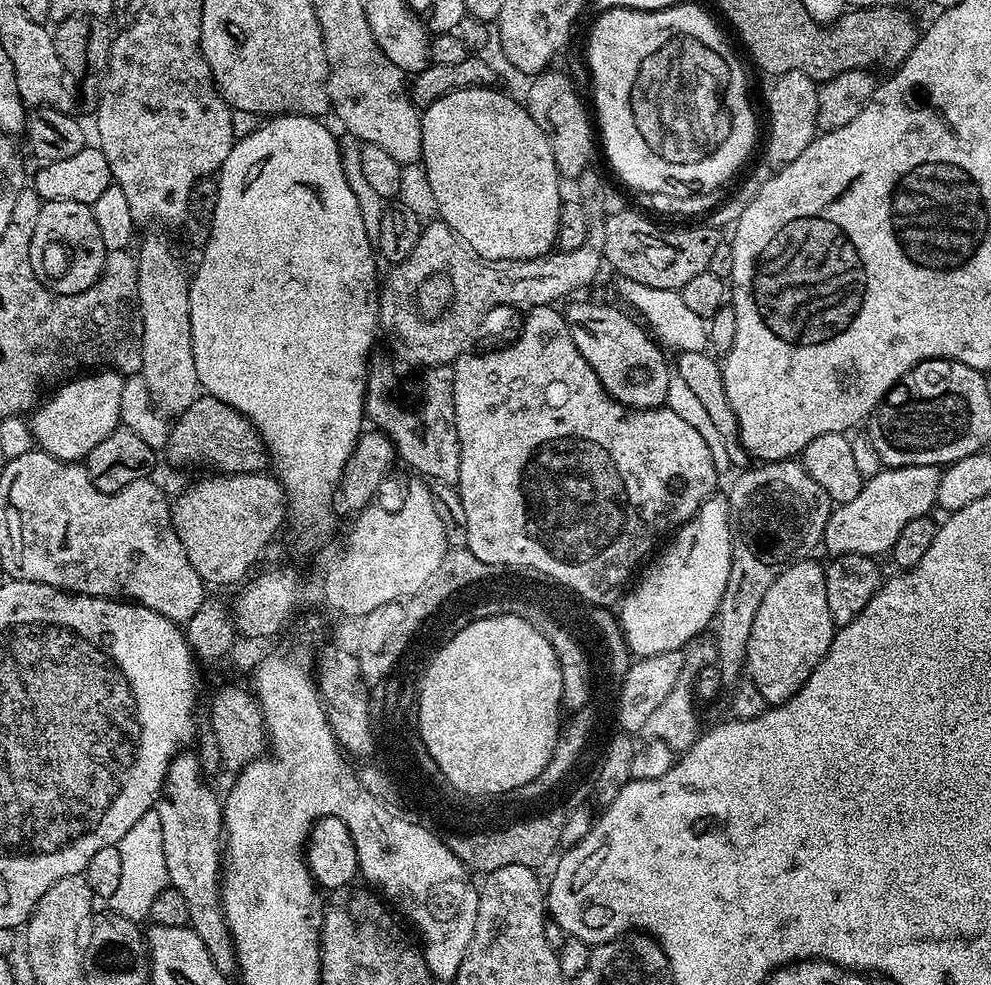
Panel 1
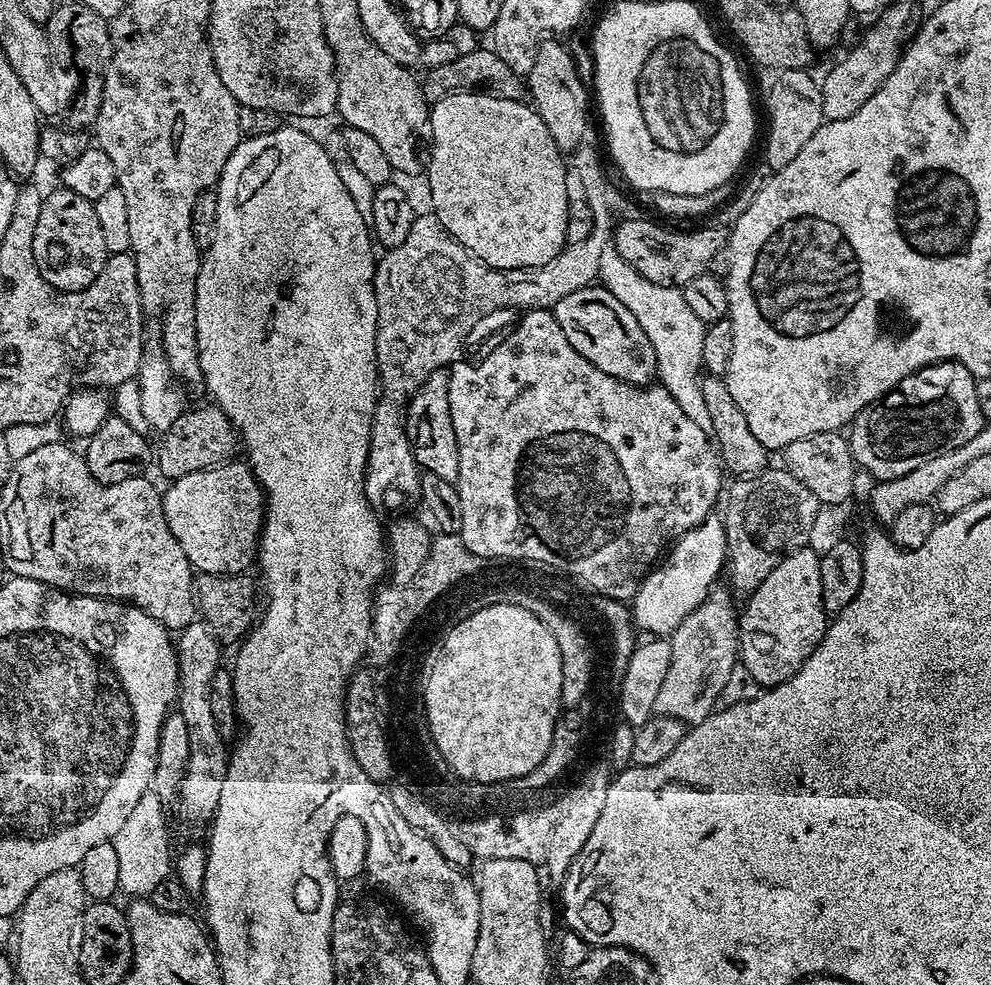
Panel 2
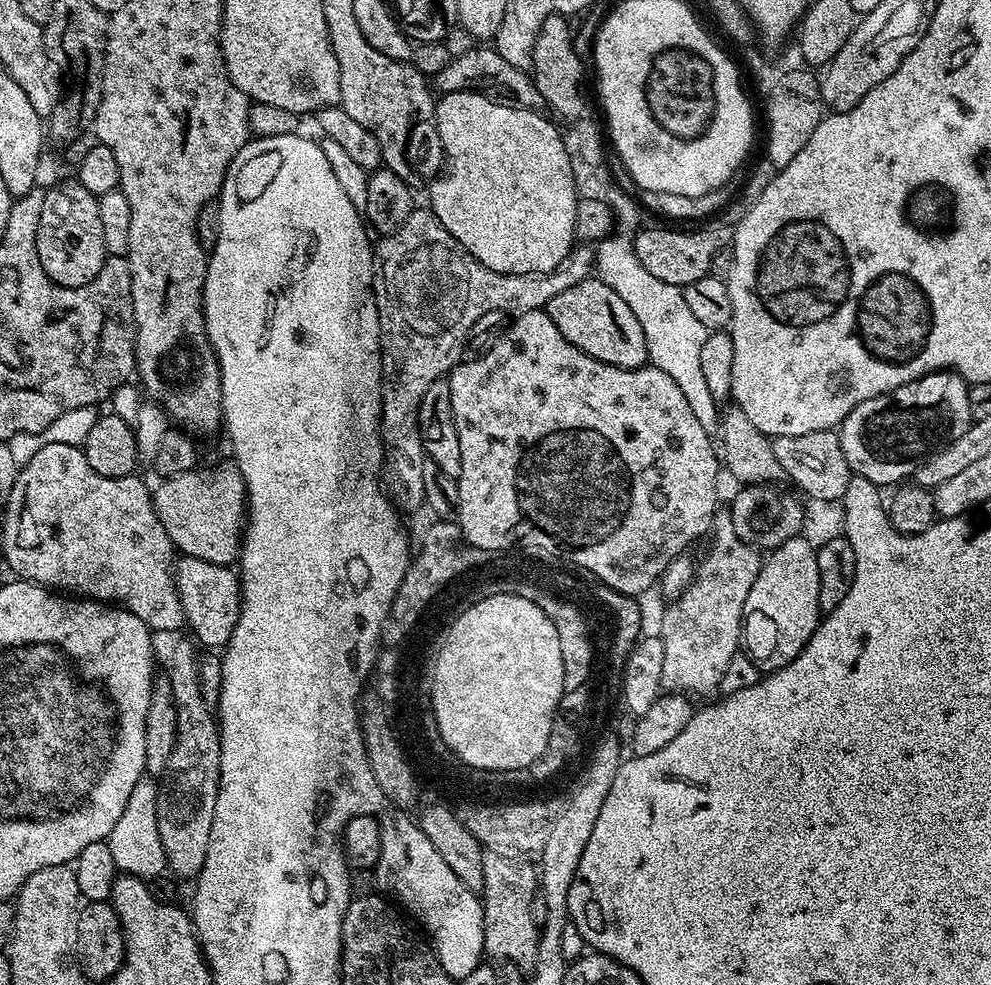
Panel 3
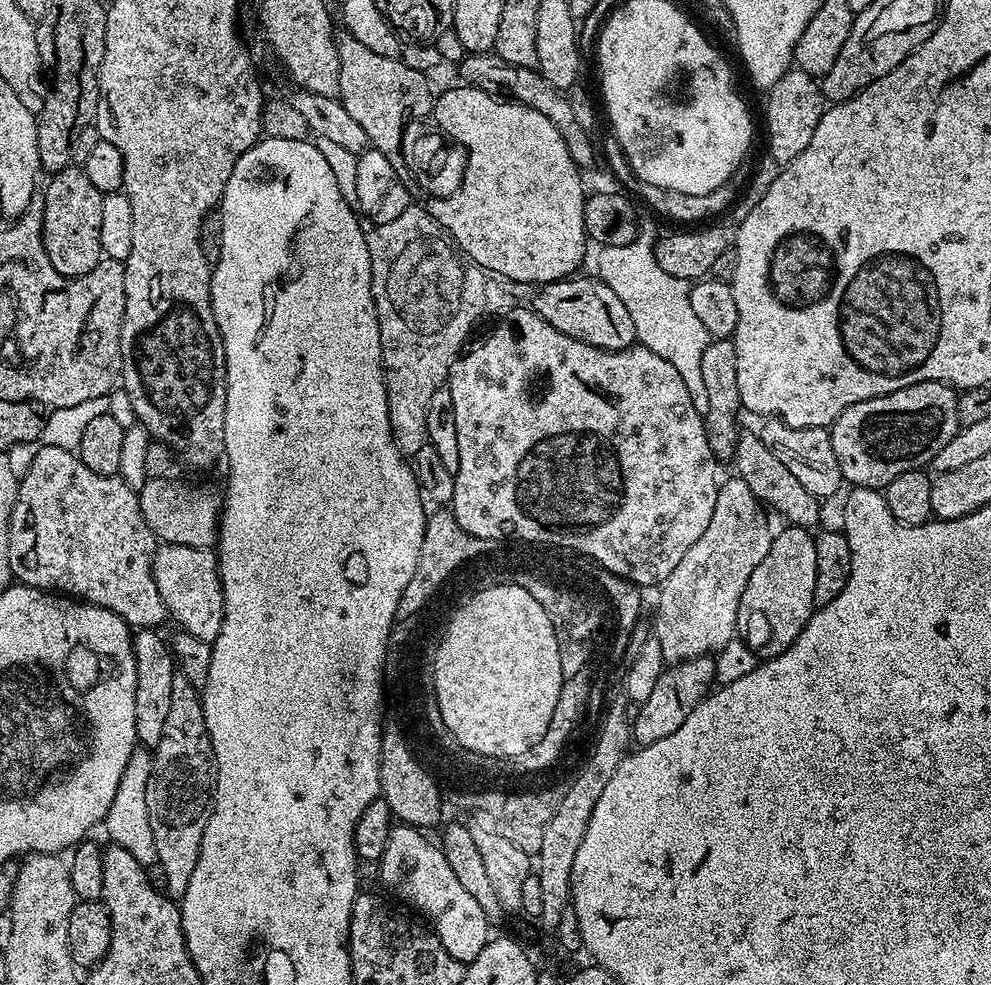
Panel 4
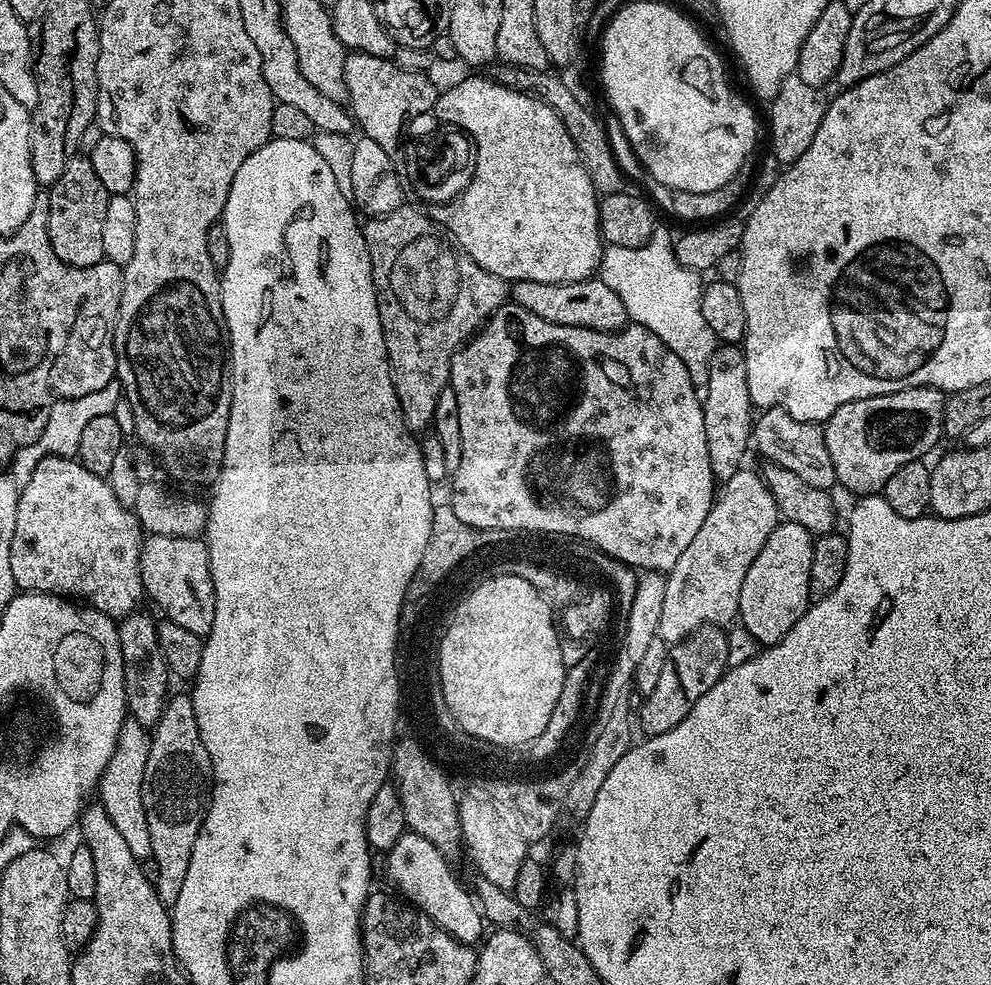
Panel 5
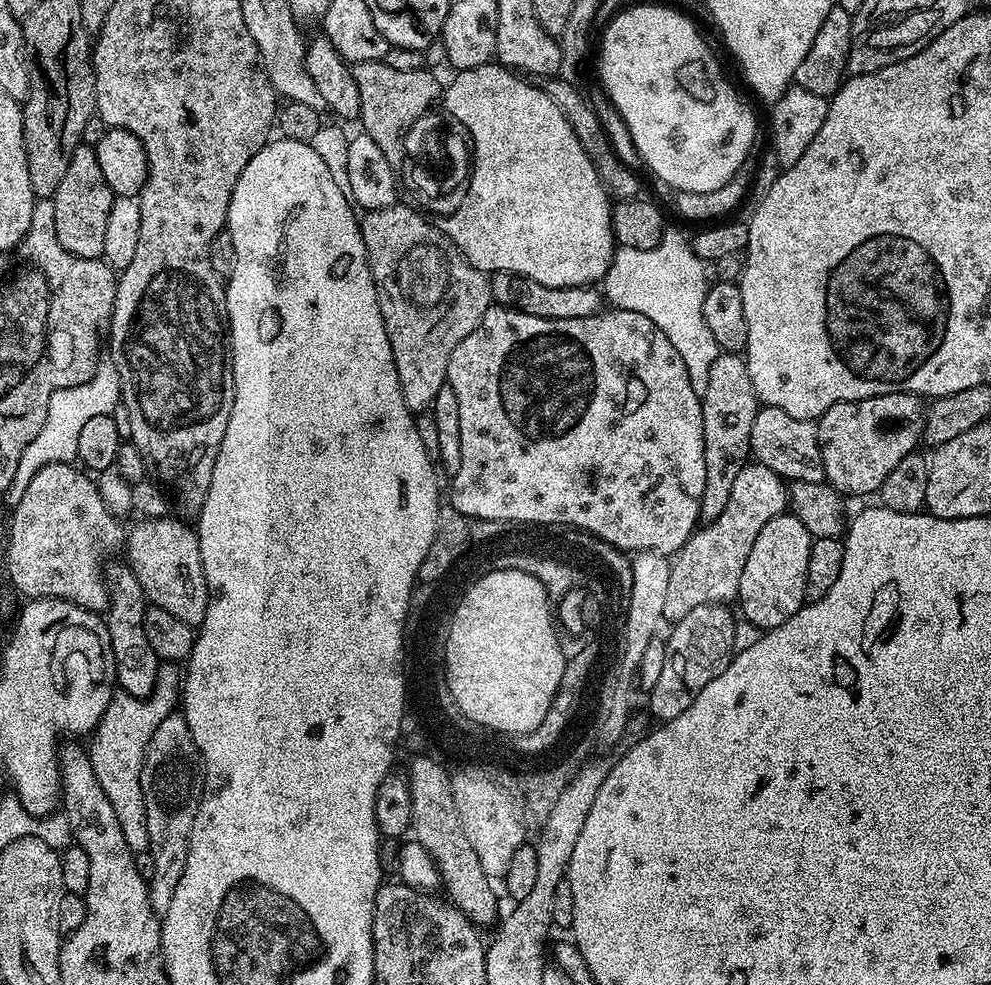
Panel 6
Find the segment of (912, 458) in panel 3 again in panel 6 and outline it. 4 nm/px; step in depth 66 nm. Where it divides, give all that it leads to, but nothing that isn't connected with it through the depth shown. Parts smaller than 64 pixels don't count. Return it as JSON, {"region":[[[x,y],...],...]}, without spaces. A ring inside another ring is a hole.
{"region":[[[910,392],[838,402],[815,421],[824,479],[845,497],[879,493],[882,482],[906,454],[917,451],[926,432],[926,404]]]}

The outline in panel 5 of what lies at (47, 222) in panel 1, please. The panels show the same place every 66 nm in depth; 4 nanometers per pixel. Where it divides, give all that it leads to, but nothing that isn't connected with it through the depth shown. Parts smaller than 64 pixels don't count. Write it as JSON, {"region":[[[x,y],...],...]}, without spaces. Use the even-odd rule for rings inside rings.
{"region":[[[83,154],[72,156],[70,162],[66,162],[66,170],[62,170],[62,178],[58,178],[58,182],[51,184],[47,189],[47,194],[50,202],[48,237],[54,254],[58,254],[58,258],[62,258],[62,262],[66,262],[75,268],[94,266],[99,260],[104,259],[102,225],[104,225],[106,219],[106,206],[108,205],[110,193],[106,190],[106,186],[102,186],[98,174],[94,174],[91,159]]]}

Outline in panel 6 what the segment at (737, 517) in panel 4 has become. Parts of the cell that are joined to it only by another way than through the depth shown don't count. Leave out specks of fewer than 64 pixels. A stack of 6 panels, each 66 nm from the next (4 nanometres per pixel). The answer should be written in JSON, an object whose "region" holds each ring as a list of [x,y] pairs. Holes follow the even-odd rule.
{"region":[[[745,464],[738,478],[734,478],[726,510],[722,510],[718,518],[697,527],[683,548],[675,553],[670,582],[666,586],[664,620],[678,621],[703,604],[727,605],[728,600],[735,601],[738,582],[742,582],[746,570],[746,558],[750,558],[750,550],[754,550],[754,541],[758,539],[762,526],[766,526],[770,518],[785,515],[788,507],[788,488],[782,477],[761,464]]]}

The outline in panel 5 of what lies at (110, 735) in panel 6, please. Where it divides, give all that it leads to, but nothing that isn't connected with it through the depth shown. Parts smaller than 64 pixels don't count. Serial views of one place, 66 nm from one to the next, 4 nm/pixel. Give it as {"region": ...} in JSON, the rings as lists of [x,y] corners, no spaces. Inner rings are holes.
{"region":[[[126,722],[118,734],[116,749],[98,785],[99,803],[104,805],[106,814],[110,814],[110,822],[114,822],[126,846],[130,846],[130,854],[134,854],[139,861],[152,854],[150,826],[146,826],[146,810],[142,806],[142,770],[146,770],[149,739],[145,725]]]}

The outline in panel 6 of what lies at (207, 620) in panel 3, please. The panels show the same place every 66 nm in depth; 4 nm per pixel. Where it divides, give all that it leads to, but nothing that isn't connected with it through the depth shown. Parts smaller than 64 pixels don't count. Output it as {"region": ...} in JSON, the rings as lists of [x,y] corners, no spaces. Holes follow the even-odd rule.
{"region":[[[169,515],[153,516],[141,519],[141,524],[130,528],[126,536],[126,563],[134,578],[138,578],[145,597],[155,607],[174,614],[174,618],[182,618],[182,622],[199,626],[204,621],[204,611],[208,605],[200,540],[189,525],[187,528],[183,524],[183,519],[172,519]]]}

